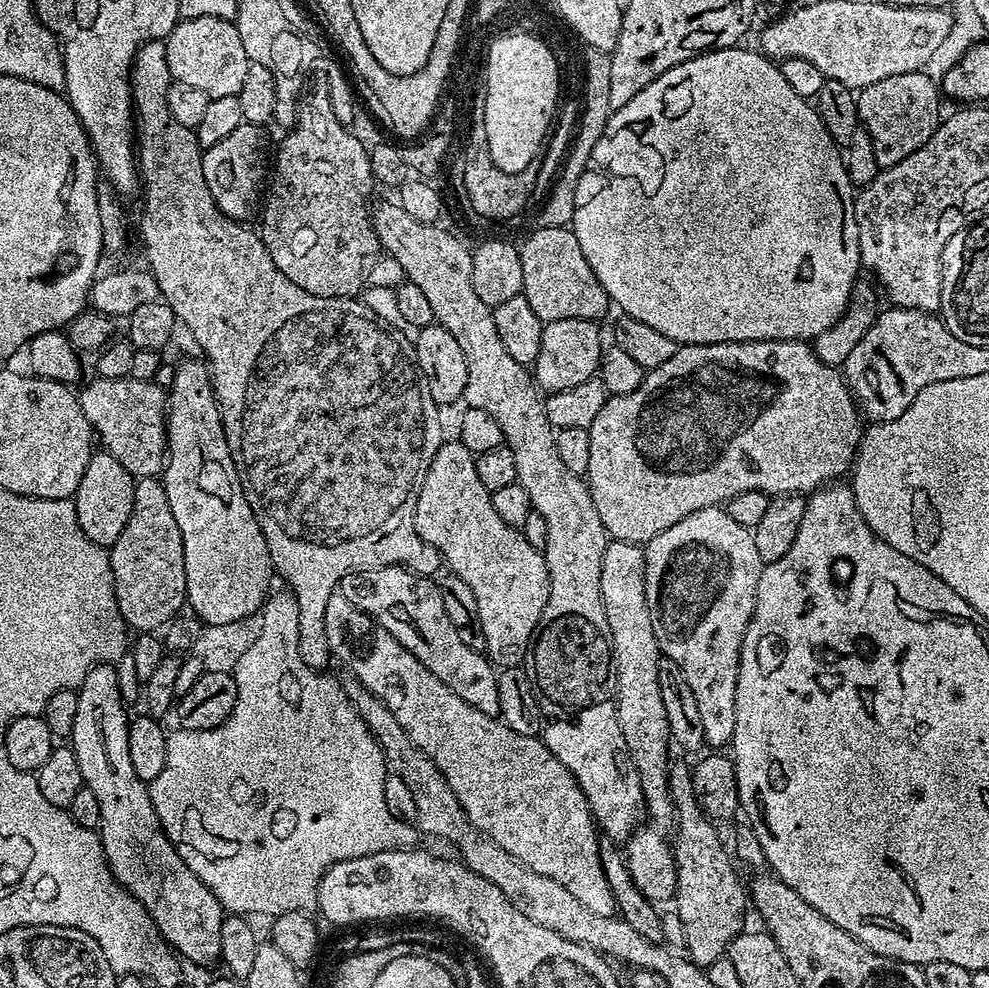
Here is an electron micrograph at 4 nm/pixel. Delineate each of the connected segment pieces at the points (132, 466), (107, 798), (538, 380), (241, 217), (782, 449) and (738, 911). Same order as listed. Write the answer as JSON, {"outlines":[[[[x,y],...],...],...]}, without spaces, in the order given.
{"outlines":[[[[94,378],[78,399],[103,449],[135,478],[157,477],[166,463],[167,429],[164,390],[152,380]]],[[[97,664],[86,674],[78,691],[78,714],[74,714],[74,730],[70,737],[70,746],[78,758],[78,770],[82,770],[84,787],[88,788],[98,800],[100,827],[98,835],[100,846],[104,851],[104,860],[112,871],[112,879],[124,888],[125,892],[137,900],[148,911],[152,923],[159,928],[161,936],[177,953],[184,952],[185,961],[193,960],[196,964],[212,964],[220,960],[220,943],[222,942],[222,922],[226,912],[220,906],[211,890],[201,882],[184,864],[175,843],[160,826],[160,816],[152,805],[150,788],[145,781],[134,774],[130,766],[128,749],[128,726],[126,705],[119,694],[116,670],[110,664]]],[[[566,318],[544,324],[542,346],[538,350],[538,358],[534,365],[534,383],[541,393],[570,390],[570,386],[579,386],[580,383],[597,375],[602,355],[602,343],[600,344],[600,332],[596,328],[599,328],[597,321],[579,320],[579,318]]],[[[240,124],[238,130],[233,130],[227,138],[222,138],[222,142],[210,149],[211,155],[204,165],[206,186],[217,207],[229,220],[247,221],[247,216],[252,212],[252,203],[255,200],[257,203],[261,195],[262,181],[266,176],[266,160],[264,164],[264,156],[260,153],[260,132],[262,128],[259,124]]],[[[727,340],[724,344],[686,344],[677,347],[674,358],[662,366],[645,371],[644,380],[630,394],[609,396],[598,410],[598,418],[587,428],[590,434],[590,466],[586,483],[594,498],[594,510],[602,518],[604,531],[612,540],[625,540],[631,544],[647,545],[662,530],[670,530],[674,522],[682,522],[694,510],[723,505],[742,492],[765,494],[808,494],[835,481],[851,469],[862,435],[862,412],[852,398],[848,381],[837,369],[826,366],[812,352],[811,343],[802,340]]],[[[673,763],[669,767],[668,789],[672,795],[674,821],[676,820],[676,916],[684,931],[688,959],[707,966],[727,953],[732,939],[745,927],[746,888],[745,885],[744,888],[740,885],[740,876],[716,833],[717,825],[696,800],[692,769],[687,763]]]]}

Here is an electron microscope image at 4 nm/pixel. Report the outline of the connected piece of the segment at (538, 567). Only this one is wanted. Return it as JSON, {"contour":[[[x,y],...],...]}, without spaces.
{"contour":[[[444,442],[434,454],[418,494],[416,529],[425,542],[440,551],[443,563],[452,567],[449,568],[451,575],[462,578],[462,582],[474,590],[474,602],[478,602],[478,618],[486,638],[488,659],[496,666],[523,665],[548,601],[548,567],[543,551],[530,546],[523,531],[506,526],[506,522],[498,518],[492,505],[492,493],[482,486],[482,482],[478,482],[475,455],[466,450],[464,444]]]}

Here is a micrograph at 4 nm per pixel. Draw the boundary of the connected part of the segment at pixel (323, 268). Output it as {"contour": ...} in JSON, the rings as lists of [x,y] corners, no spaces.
{"contour":[[[320,82],[311,88],[312,85],[301,95],[296,105],[296,122],[283,133],[284,141],[276,152],[276,161],[273,164],[271,161],[270,179],[262,196],[264,209],[260,212],[258,235],[274,266],[286,274],[294,286],[302,286],[311,296],[352,298],[361,291],[366,261],[378,252],[370,204],[368,208],[368,195],[374,187],[369,149],[348,129],[349,125],[334,114],[327,83]]]}

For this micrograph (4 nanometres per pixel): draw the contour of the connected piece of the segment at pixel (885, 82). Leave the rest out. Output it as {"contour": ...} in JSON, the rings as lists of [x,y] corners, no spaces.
{"contour":[[[921,70],[894,74],[894,78],[882,78],[882,82],[859,89],[856,105],[860,123],[870,134],[874,158],[878,158],[881,169],[902,162],[906,154],[914,154],[914,150],[918,150],[940,124],[942,92],[937,81],[926,73]]]}

